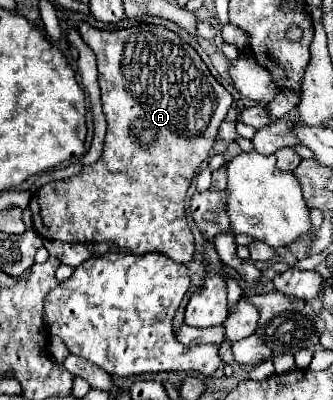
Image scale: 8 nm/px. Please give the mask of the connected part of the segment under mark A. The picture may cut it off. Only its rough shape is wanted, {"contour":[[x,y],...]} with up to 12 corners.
{"contour":[[157,24],[79,26],[101,158],[31,198],[47,240],[193,258],[185,196],[233,104]]}

